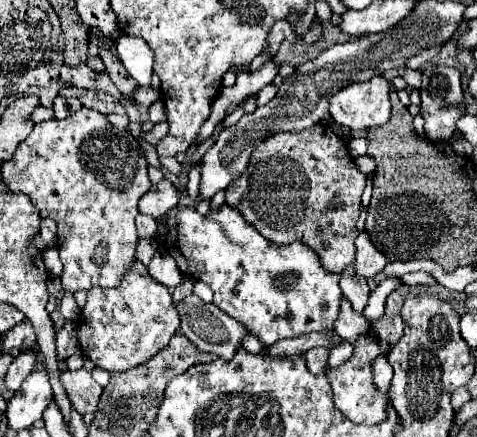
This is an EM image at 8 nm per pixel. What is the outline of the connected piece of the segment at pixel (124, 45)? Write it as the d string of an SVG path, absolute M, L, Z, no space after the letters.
M122 36L116 44L120 62L128 70L128 74L142 87L149 87L154 74L154 52L142 38Z

